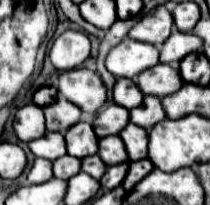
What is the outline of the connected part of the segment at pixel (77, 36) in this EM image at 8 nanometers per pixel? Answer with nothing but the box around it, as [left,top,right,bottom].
[49,30,89,70]

